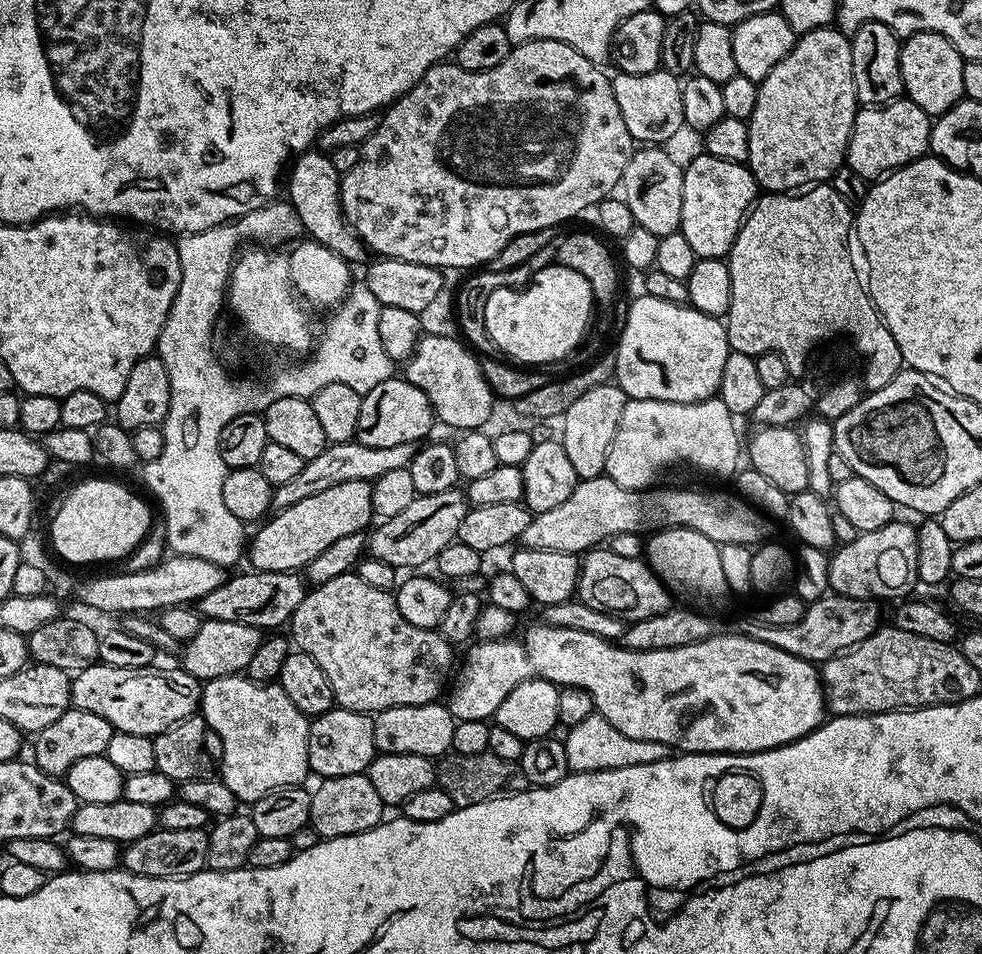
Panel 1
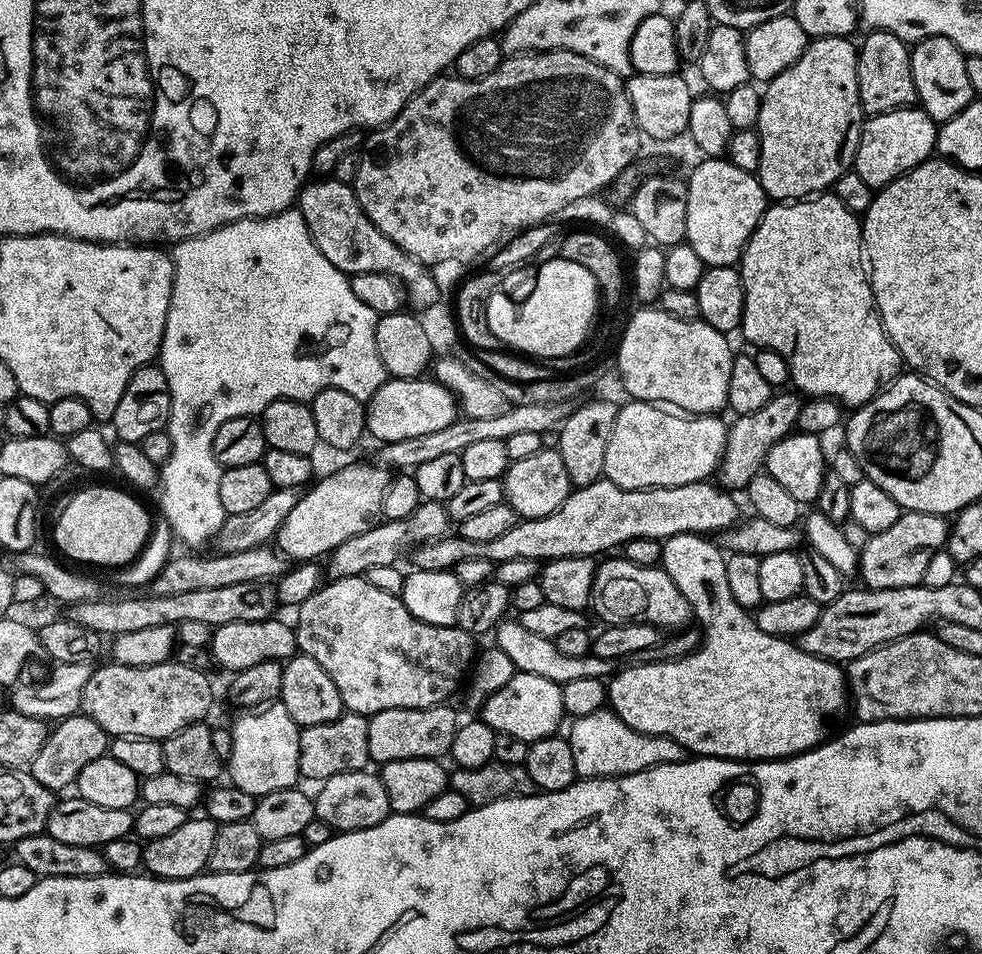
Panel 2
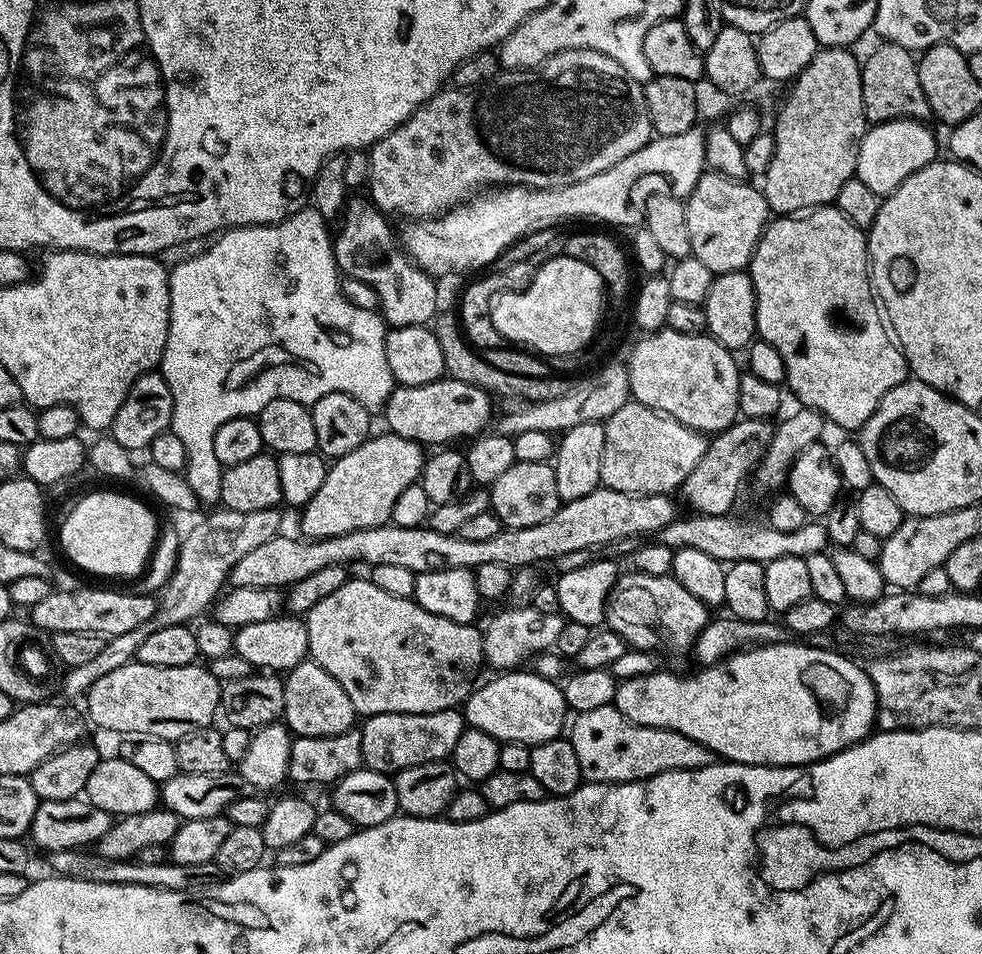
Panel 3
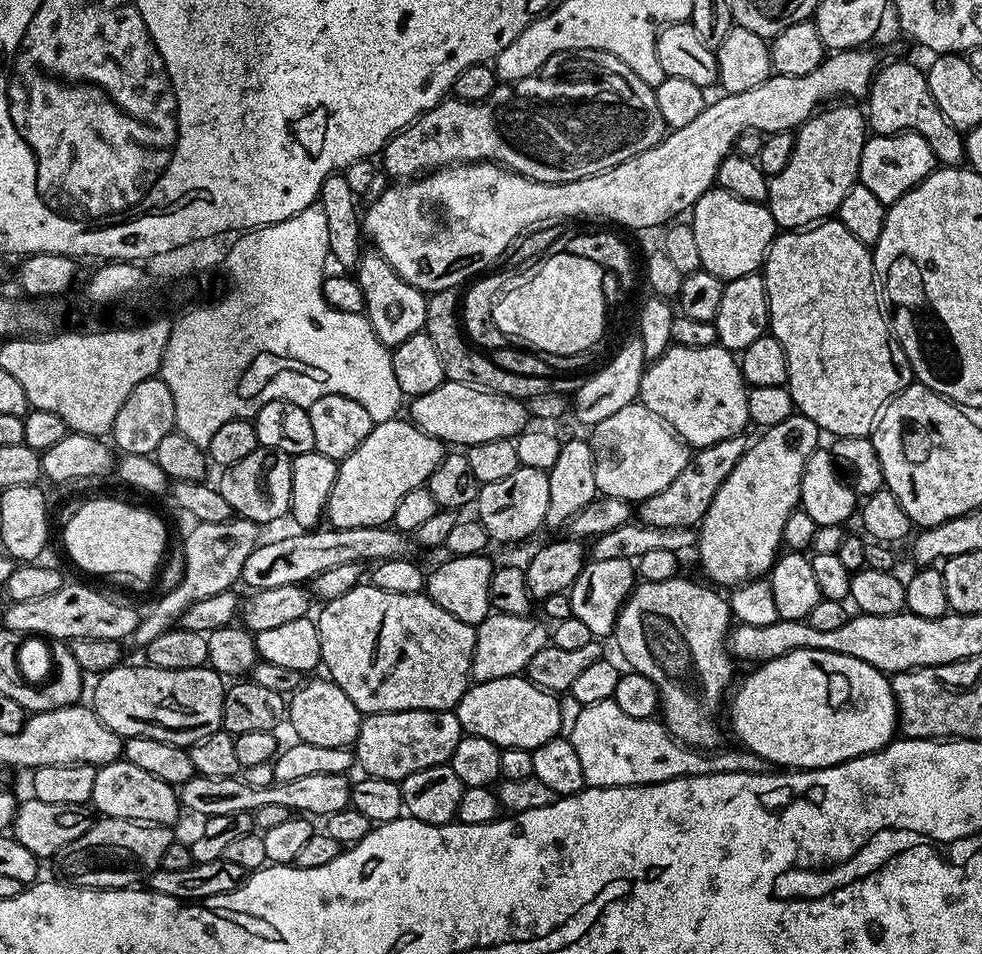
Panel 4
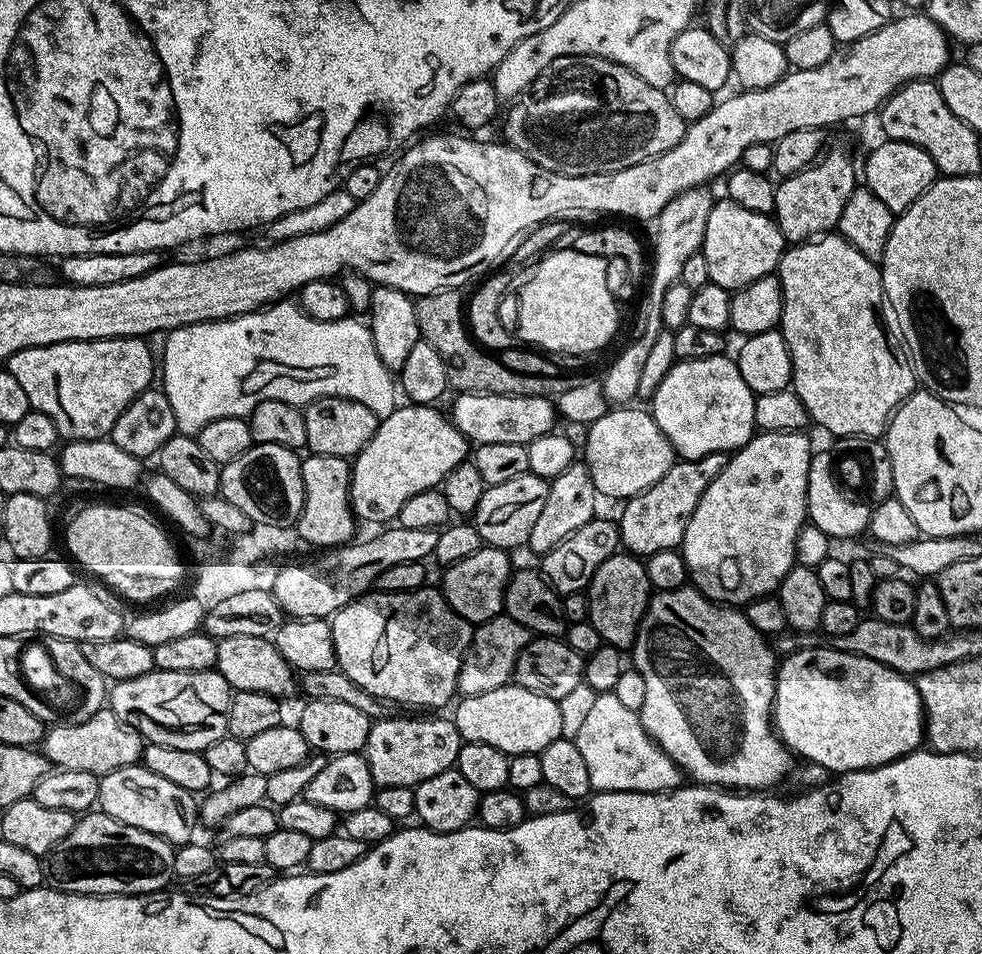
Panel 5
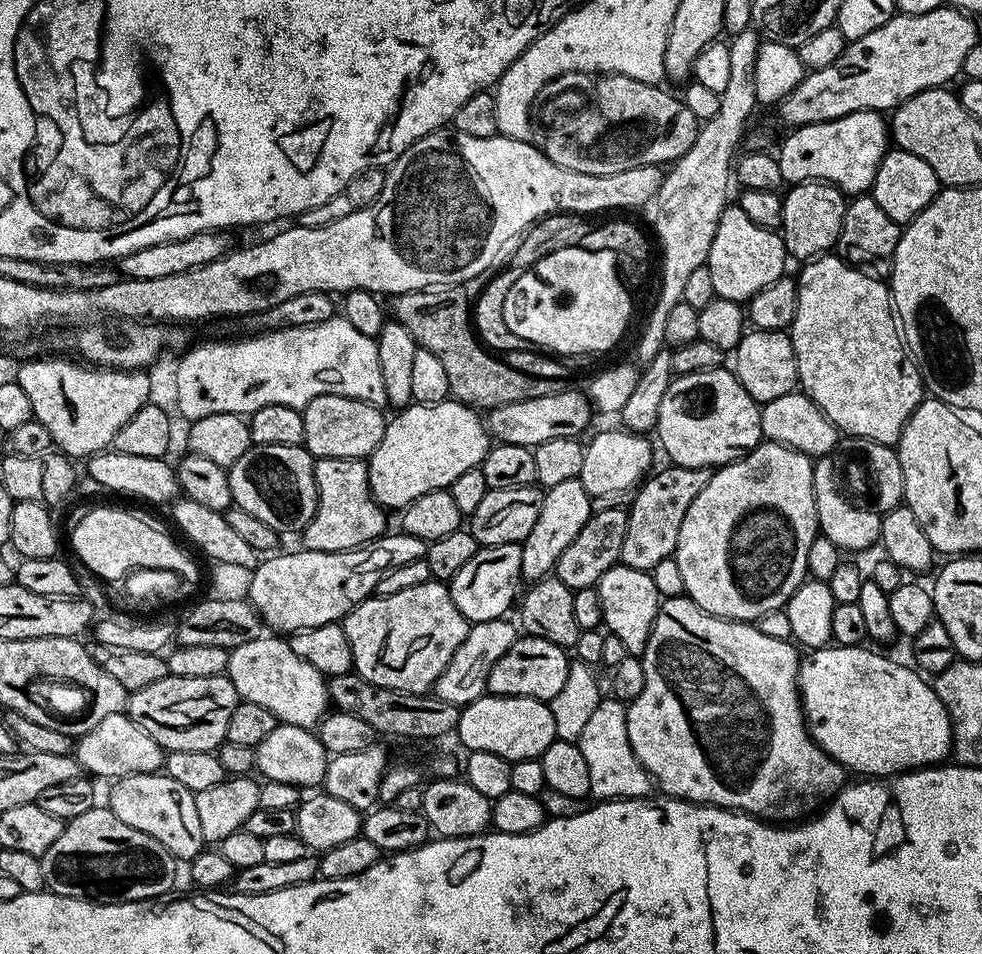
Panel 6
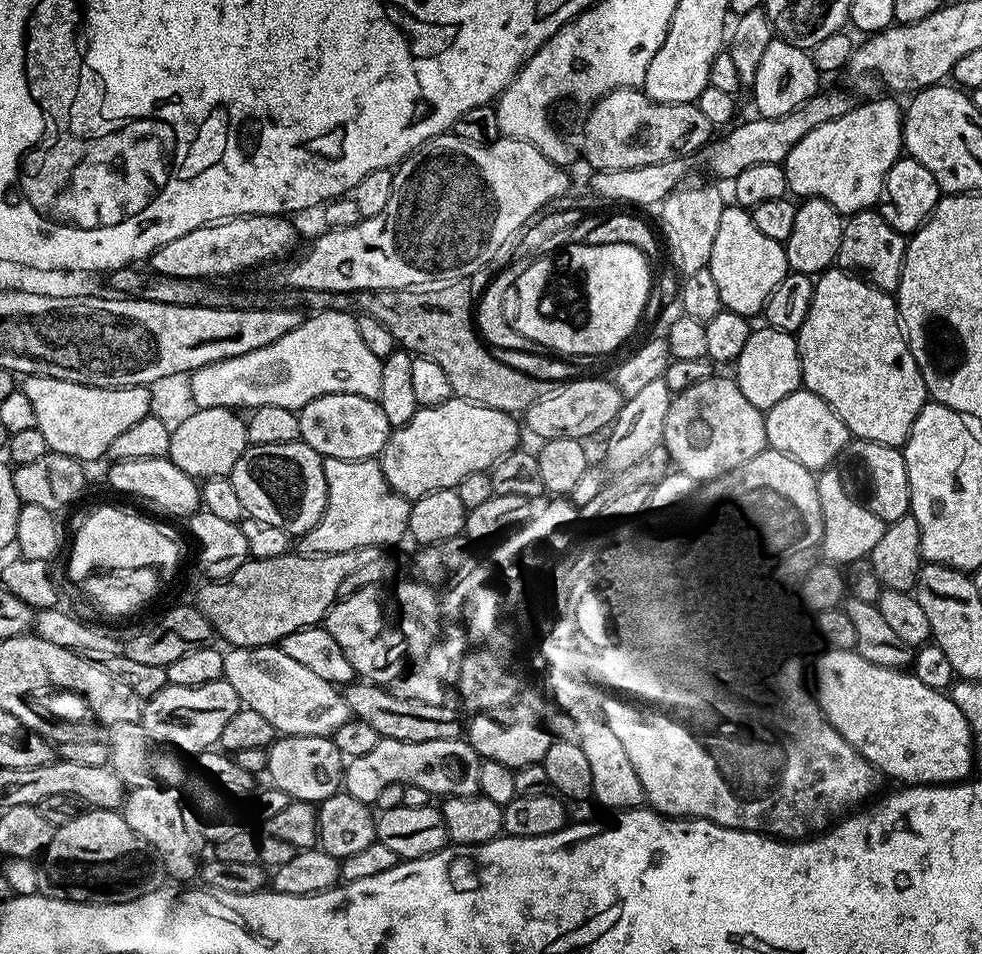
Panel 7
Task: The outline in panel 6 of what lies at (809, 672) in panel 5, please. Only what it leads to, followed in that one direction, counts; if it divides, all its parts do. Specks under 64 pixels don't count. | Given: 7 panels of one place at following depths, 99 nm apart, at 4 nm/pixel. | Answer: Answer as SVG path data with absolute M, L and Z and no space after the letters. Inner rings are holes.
M825 646L813 648L807 653L808 657L801 659L796 673L796 682L800 694L800 703L804 710L804 722L808 725L808 732L812 735L812 740L830 758L834 758L849 773L861 772L859 775L864 778L887 778L899 776L901 772L911 772L914 768L927 768L939 765L949 759L952 750L952 719L948 717L948 711L944 703L938 698L935 687L928 684L923 675L915 667L907 668L904 664L899 664L896 660L891 660L888 656L883 656L880 652L871 652L868 646L859 648L841 648L839 646Z

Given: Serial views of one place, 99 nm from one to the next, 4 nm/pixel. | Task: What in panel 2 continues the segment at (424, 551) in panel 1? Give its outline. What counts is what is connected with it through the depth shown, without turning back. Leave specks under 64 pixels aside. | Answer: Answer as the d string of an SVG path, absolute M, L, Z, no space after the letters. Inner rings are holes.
M424 500L406 518L397 520L384 520L373 526L370 530L362 530L362 534L354 534L354 538L346 538L342 546L338 546L333 552L329 552L326 557L326 576L328 580L338 578L350 578L351 576L364 576L373 566L390 566L399 561L399 556L407 557L409 553L420 547L421 544L429 544L432 540L438 540L449 531L450 521L448 519L448 509L439 500Z

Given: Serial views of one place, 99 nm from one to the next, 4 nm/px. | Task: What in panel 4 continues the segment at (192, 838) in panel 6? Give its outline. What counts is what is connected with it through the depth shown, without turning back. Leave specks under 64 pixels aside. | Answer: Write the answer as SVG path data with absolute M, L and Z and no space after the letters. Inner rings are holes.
M123 758L97 767L90 804L101 817L139 820L141 824L172 826L182 813L180 797L173 785L162 782L162 778L154 778L154 774L146 774L146 770Z

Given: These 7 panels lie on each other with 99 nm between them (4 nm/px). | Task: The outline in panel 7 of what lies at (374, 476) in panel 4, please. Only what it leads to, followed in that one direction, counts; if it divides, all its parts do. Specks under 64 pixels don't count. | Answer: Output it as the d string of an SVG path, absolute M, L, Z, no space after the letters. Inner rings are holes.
M453 398L438 406L417 408L410 422L392 430L378 459L382 466L382 474L386 474L386 482L390 482L390 486L399 496L404 496L411 502L422 498L422 494L430 494L434 490L456 489L462 478L466 478L466 474L489 471L498 461L506 458L506 454L521 447L520 432L522 433L521 421L513 413Z

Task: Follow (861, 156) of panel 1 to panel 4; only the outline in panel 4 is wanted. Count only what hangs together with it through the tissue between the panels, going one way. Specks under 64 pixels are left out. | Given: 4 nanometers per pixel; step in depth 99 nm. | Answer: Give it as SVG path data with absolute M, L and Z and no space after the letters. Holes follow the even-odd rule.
M895 132L892 136L869 135L862 146L859 183L871 190L885 206L902 198L920 184L937 167L938 161L930 142L917 132Z

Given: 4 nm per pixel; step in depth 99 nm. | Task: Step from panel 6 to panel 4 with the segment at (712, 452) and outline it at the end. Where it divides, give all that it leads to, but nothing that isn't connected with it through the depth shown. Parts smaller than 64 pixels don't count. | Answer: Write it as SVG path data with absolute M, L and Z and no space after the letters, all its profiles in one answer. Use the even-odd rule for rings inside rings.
M719 344L701 348L673 346L665 350L657 360L651 361L645 367L638 400L646 406L646 410L654 410L654 414L665 420L685 444L696 450L714 446L714 442L722 442L726 438L739 436L745 431L744 427L749 427L750 424L748 388L744 375L740 373L737 357Z

